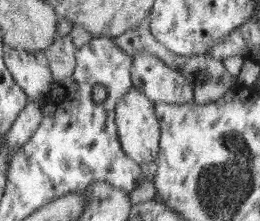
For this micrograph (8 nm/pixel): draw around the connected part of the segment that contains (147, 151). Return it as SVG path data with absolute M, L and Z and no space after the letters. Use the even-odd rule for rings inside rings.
M131 87L115 106L115 123L122 150L142 166L155 161L160 150L160 123L154 103L143 92Z

